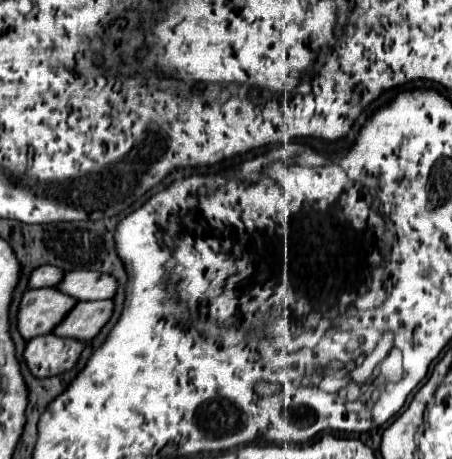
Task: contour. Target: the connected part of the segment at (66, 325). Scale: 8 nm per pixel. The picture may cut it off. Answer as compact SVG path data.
M113 300L77 302L71 308L71 312L55 326L53 334L61 338L75 338L81 342L91 340L107 324L111 312L113 312Z

